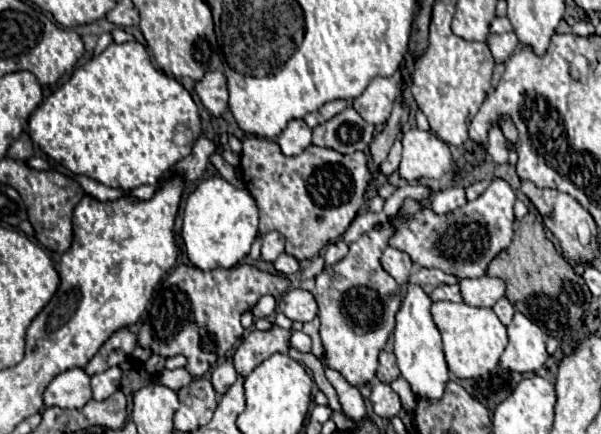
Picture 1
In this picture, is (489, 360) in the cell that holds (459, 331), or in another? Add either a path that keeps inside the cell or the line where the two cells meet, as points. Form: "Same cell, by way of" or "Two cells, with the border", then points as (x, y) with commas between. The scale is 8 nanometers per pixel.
Same cell, by way of (462, 343)

